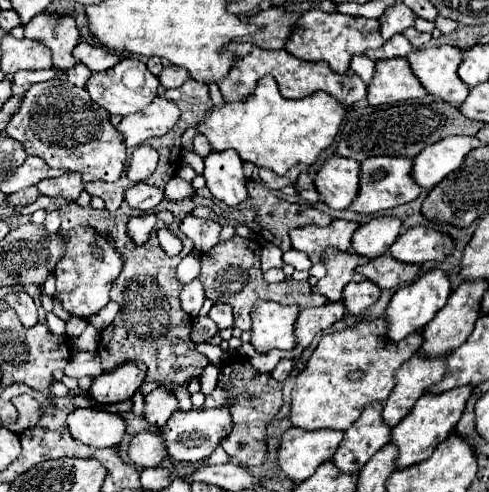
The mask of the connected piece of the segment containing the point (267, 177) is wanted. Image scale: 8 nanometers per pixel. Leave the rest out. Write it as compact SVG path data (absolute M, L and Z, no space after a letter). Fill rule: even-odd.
M295 165L295 167L291 167L289 171L287 171L287 175L275 175L271 169L259 169L259 177L261 177L261 181L269 187L269 189L283 189L283 187L287 187L287 185L293 185L295 181L297 181L297 177L299 177L299 167Z

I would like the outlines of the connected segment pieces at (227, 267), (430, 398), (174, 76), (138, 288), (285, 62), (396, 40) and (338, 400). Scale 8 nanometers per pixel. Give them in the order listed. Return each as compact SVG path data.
M235 235L231 241L217 243L211 249L211 255L201 257L201 281L205 285L205 295L217 303L229 303L233 313L239 321L241 331L251 329L251 309L257 299L277 301L281 305L297 305L299 309L319 307L325 305L327 299L319 293L313 293L307 281L281 281L281 283L267 283L261 273L261 245L253 239L241 239Z
M459 387L459 389L447 391L443 395L423 395L415 403L413 411L397 427L391 429L391 443L395 443L399 447L399 457L395 461L399 469L425 461L435 451L435 447L449 437L449 431L461 419L471 393L473 393L473 387Z
M167 67L159 73L159 83L165 87L165 89L173 89L173 87L181 87L185 81L189 79L187 75L187 69L185 67Z
M41 195L33 205L17 207L23 215L31 215L37 209L45 209L47 213L59 211L61 229L69 230L74 225L91 225L93 229L107 233L117 249L123 255L123 271L115 279L111 289L111 301L119 305L119 313L115 321L101 331L97 353L101 357L103 371L111 371L113 367L125 363L125 361L143 361L149 369L147 381L153 381L165 389L175 389L174 394L178 400L178 409L189 411L191 399L187 391L187 383L193 377L199 377L203 369L209 365L209 359L197 351L197 345L189 339L193 317L185 313L179 305L179 293L183 289L183 283L177 279L177 265L185 257L183 253L177 257L167 257L159 245L157 239L149 239L143 245L135 245L127 235L127 221L131 219L131 207L121 205L117 211L107 209L93 209L79 207L75 203L65 203L63 199L51 199Z
M229 43L227 47L223 47L223 51L231 51L235 55L235 63L233 63L229 75L225 75L217 83L225 101L235 101L235 99L249 97L251 91L255 89L257 81L263 75L273 75L275 81L279 83L281 95L287 97L287 99L303 99L307 95L313 95L315 91L325 91L325 93L333 95L335 99L339 99L341 105L351 107L357 101L361 101L367 93L367 85L361 81L361 77L355 71L349 69L347 73L339 75L339 73L331 71L331 67L327 67L327 63L323 63L323 61L317 61L317 63L301 61L301 59L293 57L291 53L287 53L285 49L267 51L267 49L261 49L253 43Z
M395 35L389 41L385 41L385 45L381 49L375 51L367 51L367 55L377 61L377 59L385 59L385 57L405 57L413 47L409 45L409 41L403 35Z
M383 317L373 321L359 321L343 331L333 331L321 337L317 349L307 361L307 369L295 379L291 393L291 421L301 429L341 429L345 431L359 419L363 407L373 401L385 401L395 387L395 371L417 353L423 335L415 331L399 343L383 339L387 323Z

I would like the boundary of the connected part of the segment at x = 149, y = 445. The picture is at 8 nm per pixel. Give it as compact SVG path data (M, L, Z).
M141 431L131 439L129 457L137 469L159 467L159 463L167 457L165 439L157 431Z

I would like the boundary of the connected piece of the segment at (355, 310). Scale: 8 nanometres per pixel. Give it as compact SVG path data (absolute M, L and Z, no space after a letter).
M371 281L349 283L343 289L343 305L351 315L361 315L365 309L369 309L379 299L379 293L381 289Z

